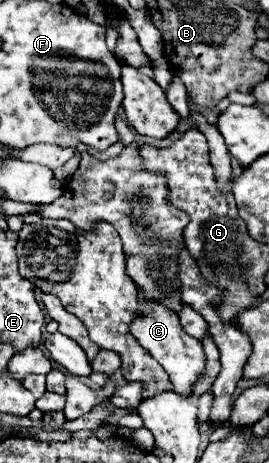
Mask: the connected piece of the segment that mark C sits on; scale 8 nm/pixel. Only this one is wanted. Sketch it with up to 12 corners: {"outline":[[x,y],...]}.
{"outline":[[144,303],[130,325],[138,343],[192,395],[204,375],[202,343],[178,315]]}

